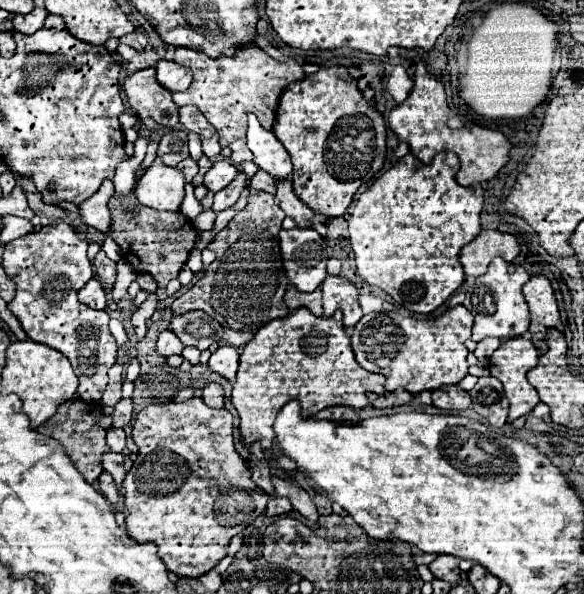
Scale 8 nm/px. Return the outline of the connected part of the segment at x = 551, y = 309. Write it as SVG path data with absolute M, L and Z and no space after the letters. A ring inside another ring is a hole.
M533 275L523 285L523 295L525 295L529 309L531 309L529 333L535 343L543 343L543 335L549 327L563 329L553 287L545 275Z

